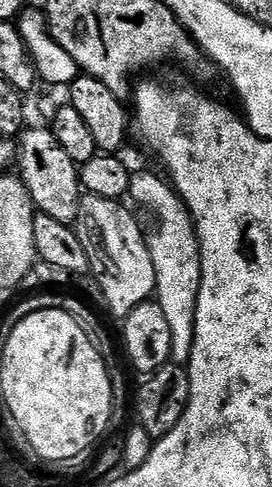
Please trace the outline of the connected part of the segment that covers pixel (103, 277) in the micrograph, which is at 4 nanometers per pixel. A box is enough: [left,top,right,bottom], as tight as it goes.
[75,193,156,319]

